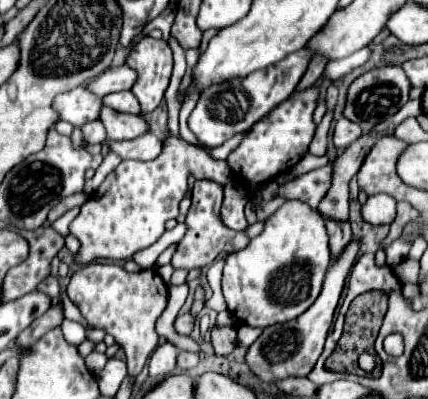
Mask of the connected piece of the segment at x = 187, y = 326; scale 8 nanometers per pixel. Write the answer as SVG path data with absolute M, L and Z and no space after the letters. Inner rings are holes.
M189 313L179 315L179 317L175 319L175 331L177 331L179 335L191 335L193 327L195 327L195 319L193 319Z

